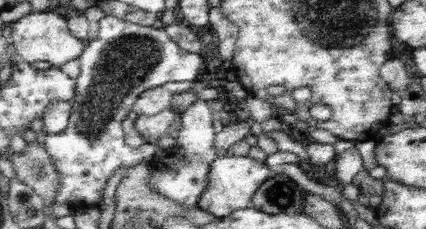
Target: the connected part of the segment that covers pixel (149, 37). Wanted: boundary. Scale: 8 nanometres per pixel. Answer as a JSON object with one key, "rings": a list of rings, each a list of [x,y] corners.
{"rings":[[[106,16],[99,24],[99,35],[92,41],[86,41],[84,51],[79,57],[80,71],[74,79],[74,97],[70,101],[72,111],[66,129],[58,133],[47,133],[44,144],[61,175],[57,204],[71,206],[72,209],[95,207],[98,195],[118,169],[136,166],[146,161],[158,161],[163,150],[154,141],[147,143],[145,149],[138,150],[126,144],[122,121],[133,109],[142,92],[160,88],[168,81],[194,82],[203,65],[202,56],[182,51],[166,34],[164,28],[140,26],[112,16]]]}

